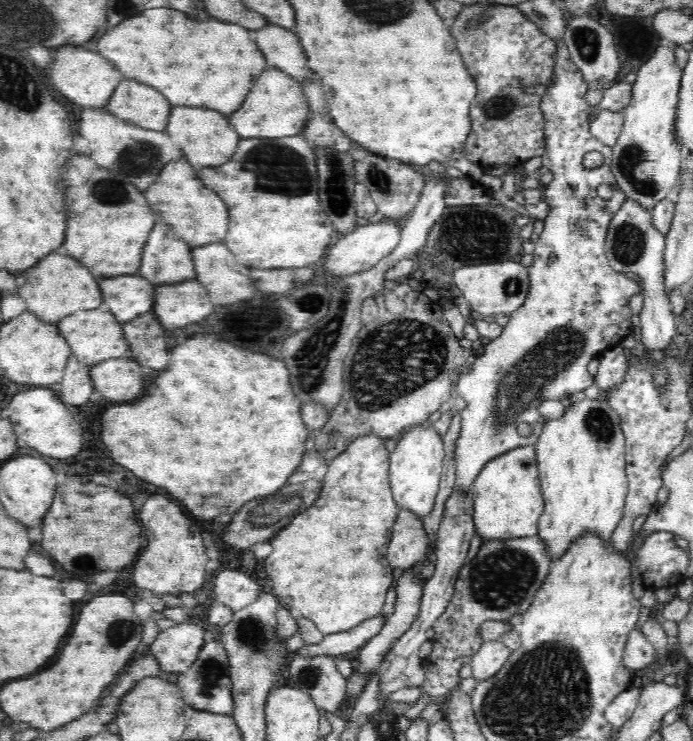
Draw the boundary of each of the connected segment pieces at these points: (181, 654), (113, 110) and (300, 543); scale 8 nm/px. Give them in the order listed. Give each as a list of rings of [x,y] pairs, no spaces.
[[[176,623],[166,630],[160,630],[149,645],[159,670],[163,673],[181,673],[195,659],[204,642],[205,630],[194,623]]]
[[[122,80],[114,87],[102,110],[136,126],[154,131],[162,131],[167,123],[170,104],[164,96],[158,96],[152,88],[134,84],[132,80]]]
[[[374,433],[356,435],[345,451],[328,461],[326,472],[320,480],[322,486],[318,498],[306,510],[292,516],[290,524],[282,526],[270,537],[272,550],[259,561],[266,583],[272,584],[270,592],[286,605],[294,606],[302,616],[310,618],[316,629],[324,635],[350,630],[354,624],[382,612],[386,588],[396,579],[386,560],[390,524],[399,511],[387,475],[388,455],[384,439]]]

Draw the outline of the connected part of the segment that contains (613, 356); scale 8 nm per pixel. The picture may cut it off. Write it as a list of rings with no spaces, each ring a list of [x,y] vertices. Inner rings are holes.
[[[620,344],[600,353],[593,363],[595,384],[605,391],[624,380],[624,372],[628,368],[626,354]]]

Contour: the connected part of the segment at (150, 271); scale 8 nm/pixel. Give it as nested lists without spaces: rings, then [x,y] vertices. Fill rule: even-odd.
[[[156,214],[156,222],[154,222],[154,226],[151,226],[150,234],[147,234],[146,244],[142,245],[139,254],[137,274],[151,282],[152,285],[172,284],[178,281],[194,279],[196,272],[193,269],[193,262],[191,262],[190,249],[191,247],[186,242],[170,232],[167,224],[161,218],[158,218]]]

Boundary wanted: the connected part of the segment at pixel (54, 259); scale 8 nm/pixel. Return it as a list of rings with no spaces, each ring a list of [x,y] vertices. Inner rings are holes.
[[[45,254],[31,267],[15,274],[17,294],[25,302],[25,308],[40,320],[54,323],[78,309],[102,308],[101,292],[94,276],[79,260],[68,255]]]

